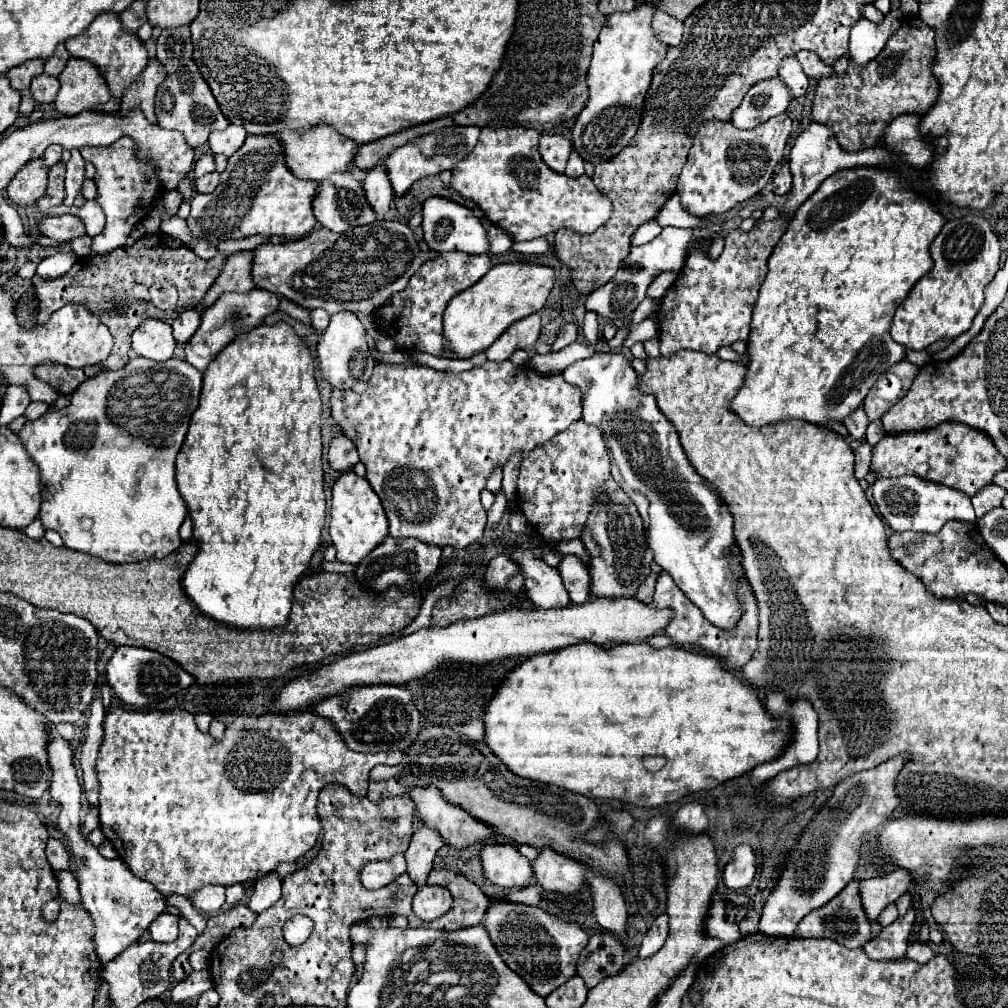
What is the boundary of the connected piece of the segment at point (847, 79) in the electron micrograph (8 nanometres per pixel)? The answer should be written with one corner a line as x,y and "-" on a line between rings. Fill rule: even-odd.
904,16
900,28
888,38
886,48
866,68
850,66
844,74
822,78
812,102
812,118
829,127
842,150
860,152
874,148
884,138
886,126
898,114
926,114
934,106
940,86
932,74
936,58
934,28
924,26
918,16

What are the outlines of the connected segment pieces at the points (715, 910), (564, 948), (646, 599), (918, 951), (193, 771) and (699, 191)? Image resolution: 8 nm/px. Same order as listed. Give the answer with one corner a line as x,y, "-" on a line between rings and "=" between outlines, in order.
714,894
714,898
712,898
710,918
708,918
706,928
708,928
710,936
716,936
716,938
724,940
726,944
732,944
732,942
736,942
740,938
738,924
724,922
724,902
722,902
720,894
=
498,898
488,900
482,924
506,966
514,970
540,996
548,996
576,974
580,950
588,942
588,934
576,922
566,922
538,906
516,904
=
650,574
646,578
646,582
638,588
638,596
634,596
636,600
644,602
644,604
652,604
652,594
654,594
654,582
656,582
656,574
=
912,942
912,944
908,944
906,958
924,964
924,962
928,962
932,956
934,956
934,950
932,950
928,944
924,944
924,942
=
110,708
102,722
102,746
98,750
96,760
96,776
100,784
100,826
104,836
112,842
114,850
118,850
120,858
128,864
132,873
146,882
152,882
158,892
162,894
182,894
190,898
194,890
200,890
206,884
220,884
220,886
232,886
236,882
246,880
258,880
264,874
272,872
280,862
296,862
302,854
306,854
318,840
322,818
316,812
316,798
320,790
326,784
342,784
356,796
366,796
366,784
368,774
376,764
384,766
396,766
402,760
402,752
382,752
382,754
360,754
352,752
344,738
338,734
334,724
328,718
322,718
310,710
306,712
294,712
288,716
280,714
266,714
256,718
238,718
226,728
224,740
214,740
210,734
202,734
194,724
194,714
182,708
172,710
150,710
150,712
138,712
138,710
124,710
124,708
=
785,113
750,130
738,130
730,122
720,120
694,128
694,146
690,148
676,188
684,210
694,216
722,214
762,192
772,178
776,164
784,158
784,148
791,132
792,120

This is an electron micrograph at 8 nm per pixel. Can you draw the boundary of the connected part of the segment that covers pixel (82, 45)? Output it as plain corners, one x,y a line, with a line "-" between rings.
98,14
98,18
94,18
94,22
78,36
68,38
66,42
66,50
70,52
70,56
74,58
84,58
88,62
92,62
100,74
104,76
104,80
108,82
108,90
112,94
112,98
120,100
122,92
138,80
138,76
142,74
142,70
148,66
148,52
144,48
144,44
138,40
136,34
128,34
122,26
116,14

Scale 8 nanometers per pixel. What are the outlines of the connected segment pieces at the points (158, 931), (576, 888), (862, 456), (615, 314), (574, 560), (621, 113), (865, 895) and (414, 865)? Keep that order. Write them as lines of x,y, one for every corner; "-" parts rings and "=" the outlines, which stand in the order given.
162,912
152,924
150,924
150,936
156,942
172,942
178,936
178,916
=
542,848
540,856
532,866
534,866
536,880
544,886
546,892
572,896
588,886
586,882
588,866
574,858
570,860
568,856
558,854
550,848
=
862,442
854,454
856,454
856,478
858,478
858,480
864,480
866,474
870,472
872,446
870,446
868,442
=
666,226
666,228
662,228
660,236
656,236
652,242
632,248
630,254
626,256
626,262
622,262
622,266
618,268
618,274
610,282
606,282
606,286
600,286
598,290
588,294
586,310
594,310
596,314
610,318
610,320
628,318
636,310
636,306
644,300
648,284
658,274
682,270
684,260
686,260
686,248
688,248
688,242
692,240
692,236
694,236
692,228
=
566,556
558,566
564,586
574,604
584,604
590,600
590,572
580,562
578,556
=
642,4
632,12
608,16
594,42
592,62
586,72
588,100
572,126
574,150
592,164
604,162
628,146
640,124
640,110
652,80
652,70
662,62
668,50
652,32
652,12
654,8
650,4
=
900,868
881,876
862,880
860,892
862,892
862,904
866,910
866,916
870,920
876,920
888,904
896,902
900,894
908,891
910,882
912,878
908,871
=
422,826
414,832
412,842
406,850
406,872
408,876
416,882
418,888
422,888
426,884
426,876
432,870
434,864
434,856
438,852
438,848
444,846
444,840
430,828

